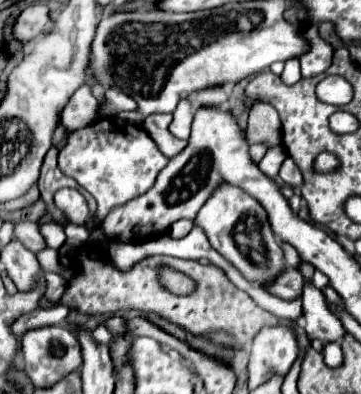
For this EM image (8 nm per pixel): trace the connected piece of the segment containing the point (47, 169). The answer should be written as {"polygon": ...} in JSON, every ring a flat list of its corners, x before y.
{"polygon":[[56,125,54,129,54,141,52,141,52,147,50,151,46,153,44,157,44,163,42,163,42,169,40,169,40,179,38,179,38,191,40,191,40,199,44,201,46,205,46,213,58,221,58,223,68,223,68,217,54,205,54,193,64,189,64,187,70,187,70,189,78,189,78,183,72,181,70,177,62,175,58,165,56,165,56,155,58,155,58,141,62,141,64,137,64,127,62,125]]}

